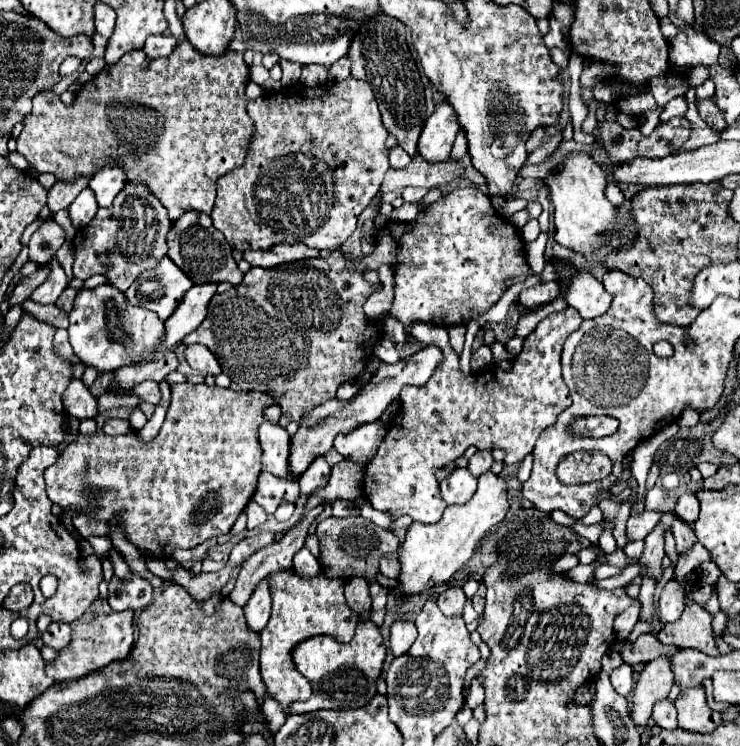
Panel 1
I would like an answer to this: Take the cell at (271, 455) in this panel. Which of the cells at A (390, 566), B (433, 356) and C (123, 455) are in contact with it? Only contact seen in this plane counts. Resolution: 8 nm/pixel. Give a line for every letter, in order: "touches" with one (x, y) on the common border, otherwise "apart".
A: apart
B: touches (288, 457)
C: touches (259, 445)

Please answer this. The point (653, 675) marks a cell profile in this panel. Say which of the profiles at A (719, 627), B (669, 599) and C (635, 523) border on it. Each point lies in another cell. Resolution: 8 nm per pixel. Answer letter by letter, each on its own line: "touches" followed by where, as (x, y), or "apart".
A: apart
B: apart
C: apart

